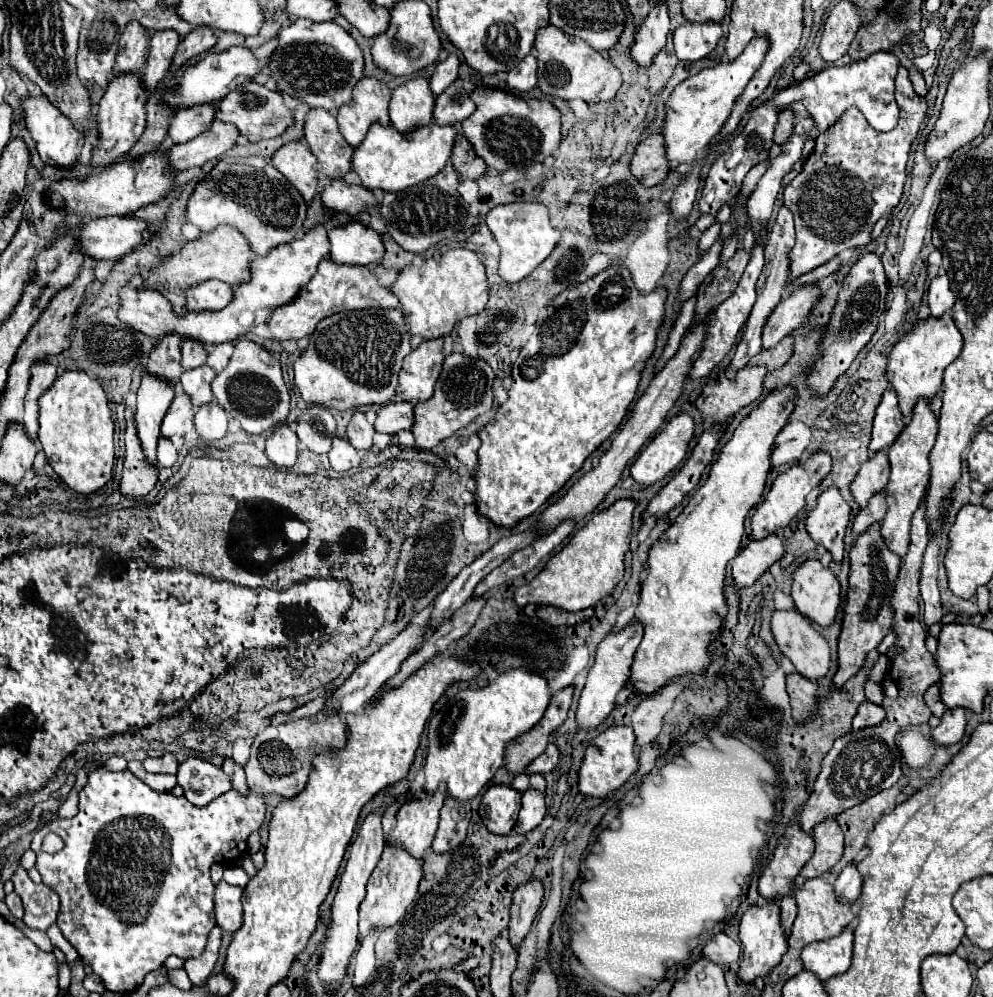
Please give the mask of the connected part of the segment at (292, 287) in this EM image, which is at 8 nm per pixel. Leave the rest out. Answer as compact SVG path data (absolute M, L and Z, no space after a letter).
M319 225L319 227L313 227L311 231L307 231L301 239L283 243L283 245L271 249L271 253L257 257L251 263L249 281L235 287L231 303L219 311L199 311L199 313L185 311L183 315L177 315L173 311L171 303L161 293L151 291L151 289L137 291L137 289L123 287L119 293L121 305L119 305L117 315L123 323L131 325L135 331L141 331L155 339L165 337L165 335L181 335L181 337L193 337L195 341L199 341L203 345L233 341L241 335L249 333L253 327L265 323L279 305L285 305L287 301L291 301L297 295L297 291L303 285L307 285L307 281L315 275L319 261L325 259L327 255L329 255L327 231L323 225Z

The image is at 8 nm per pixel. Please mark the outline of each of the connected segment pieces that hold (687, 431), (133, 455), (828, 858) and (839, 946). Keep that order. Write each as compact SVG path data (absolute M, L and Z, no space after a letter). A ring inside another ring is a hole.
M687 413L675 415L637 455L631 477L639 485L653 485L671 473L685 457L693 437L693 419Z
M127 411L127 429L125 429L125 467L119 491L123 497L141 501L157 483L157 469L147 463L141 453L141 445L135 431L135 419Z
M833 819L819 823L813 829L813 839L815 839L815 853L801 871L801 877L805 879L821 877L825 871L833 869L833 865L841 859L845 849L843 831Z
M843 929L841 935L823 941L811 943L803 949L801 959L807 971L813 971L821 981L827 981L833 975L845 973L851 965L853 955L853 929Z

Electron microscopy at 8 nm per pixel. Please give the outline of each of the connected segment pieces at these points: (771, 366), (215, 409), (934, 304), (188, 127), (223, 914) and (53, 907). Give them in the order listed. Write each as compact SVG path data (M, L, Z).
M785 337L773 349L767 349L767 351L761 351L759 355L755 355L749 361L749 365L751 367L763 365L763 367L767 367L767 371L775 371L775 369L783 367L791 355L793 355L793 337Z
M211 401L195 413L195 427L201 439L223 439L227 435L227 415L217 403Z
M939 273L927 291L927 301L929 301L929 309L933 317L941 317L943 313L951 311L953 303L955 303L955 295L949 289L949 279L945 273Z
M217 103L213 107L211 105L193 105L193 107L175 111L175 115L171 117L171 123L169 123L167 137L173 143L191 141L193 137L197 137L199 133L209 129L209 125L215 119L213 117L215 109L217 109Z
M219 881L215 885L215 915L217 925L223 927L227 933L235 933L243 923L243 909L241 909L241 887L233 887L225 881Z
M21 865L17 867L11 881L15 883L15 893L21 897L25 907L25 915L23 915L25 925L31 929L47 931L47 927L51 927L57 919L57 911L59 911L57 893L45 887L43 883L35 885Z

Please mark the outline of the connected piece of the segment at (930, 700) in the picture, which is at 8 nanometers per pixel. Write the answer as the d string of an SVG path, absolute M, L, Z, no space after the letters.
M931 685L931 687L927 689L927 693L925 693L925 701L927 701L929 709L933 711L933 715L943 717L943 713L945 713L945 705L943 705L943 701L941 701L941 697L939 697L939 685Z

